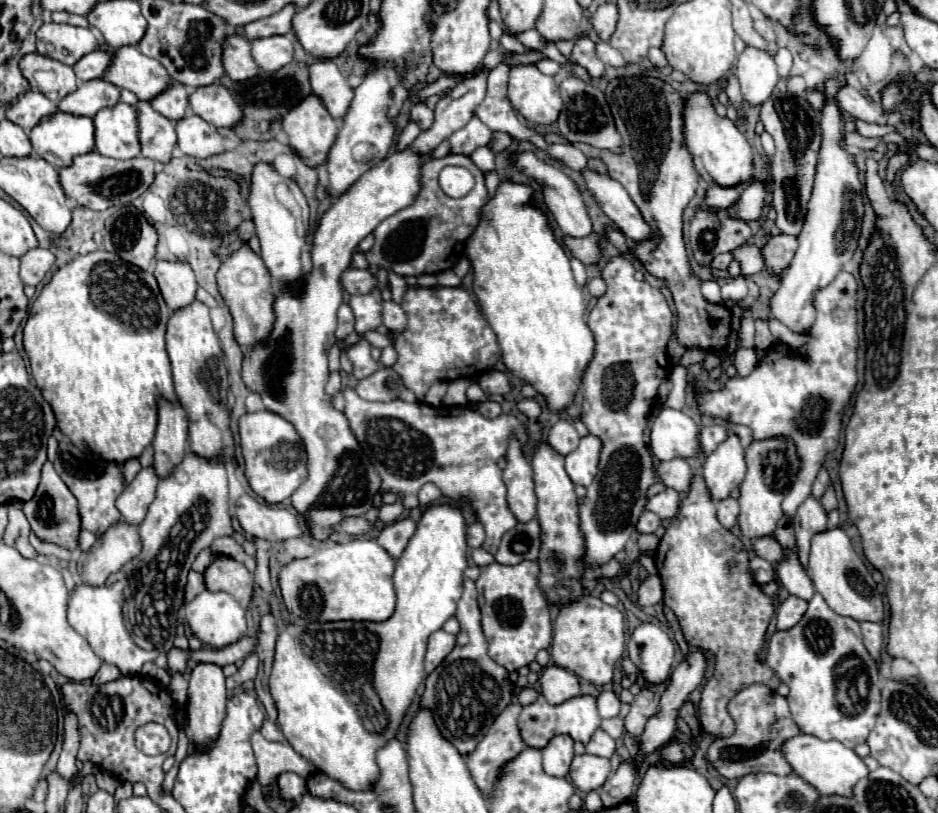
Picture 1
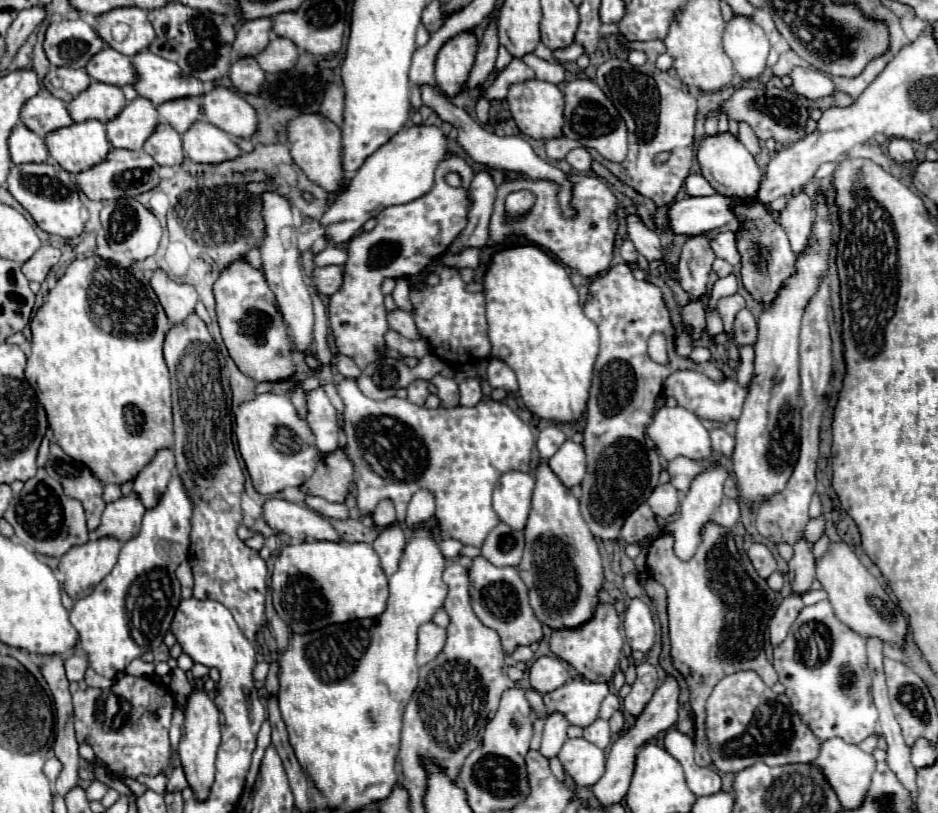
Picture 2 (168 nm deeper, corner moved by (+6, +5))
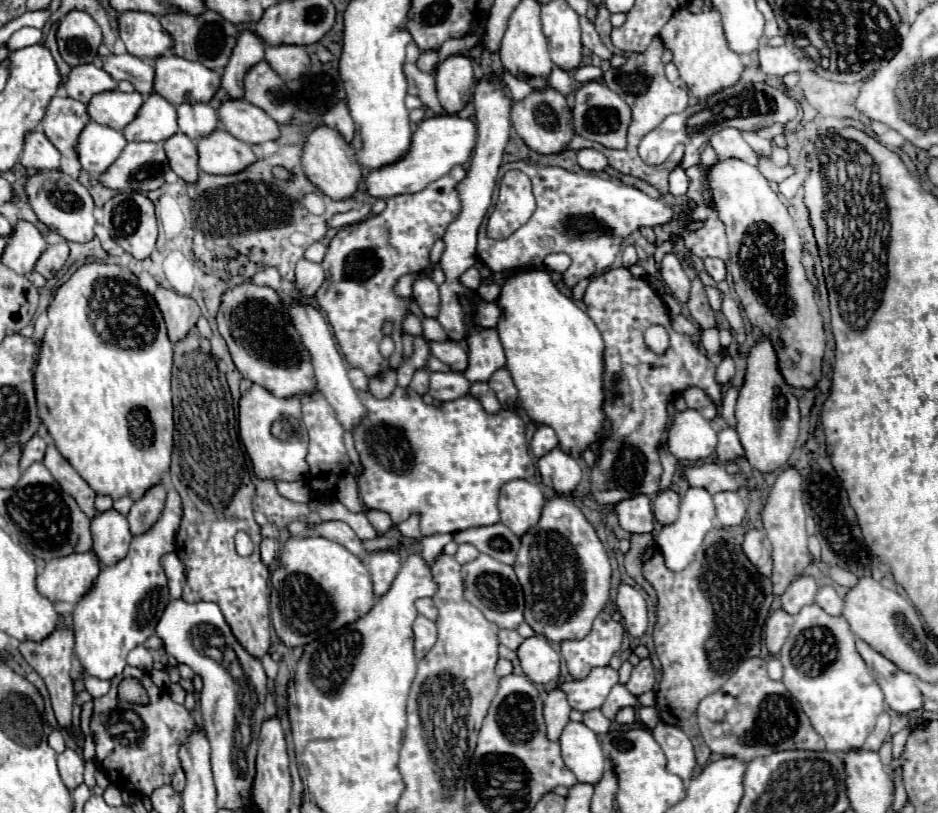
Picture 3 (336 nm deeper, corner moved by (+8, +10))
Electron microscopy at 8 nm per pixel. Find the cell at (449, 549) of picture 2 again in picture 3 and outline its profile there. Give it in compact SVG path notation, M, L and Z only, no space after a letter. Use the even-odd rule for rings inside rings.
M430 535L430 537L422 537L422 557L432 563L436 561L436 557L442 553L444 545L452 541L452 535Z

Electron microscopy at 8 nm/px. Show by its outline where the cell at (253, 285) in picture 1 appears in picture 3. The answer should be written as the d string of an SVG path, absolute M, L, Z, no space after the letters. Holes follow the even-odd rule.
M246 281L226 289L216 323L242 377L266 387L276 397L306 395L316 389L310 355L304 349L300 335L292 327L288 309L272 287Z

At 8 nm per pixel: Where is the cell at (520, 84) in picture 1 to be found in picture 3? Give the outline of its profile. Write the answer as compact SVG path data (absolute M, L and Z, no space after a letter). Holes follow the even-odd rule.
M534 89L528 97L524 97L522 101L516 101L512 105L512 125L516 129L516 133L522 137L522 141L538 153L560 153L562 149L566 149L568 141L574 137L574 129L572 129L572 115L570 115L570 107L566 103L566 97L562 93L558 93L556 89Z

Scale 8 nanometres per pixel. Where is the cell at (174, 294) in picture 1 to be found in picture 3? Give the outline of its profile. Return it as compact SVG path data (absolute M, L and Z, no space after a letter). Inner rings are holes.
M164 287L156 289L154 299L164 315L170 341L176 343L182 337L186 337L190 327L194 327L200 317L200 307L196 305L196 301L192 297L180 295L180 293L176 293L172 289L164 289Z

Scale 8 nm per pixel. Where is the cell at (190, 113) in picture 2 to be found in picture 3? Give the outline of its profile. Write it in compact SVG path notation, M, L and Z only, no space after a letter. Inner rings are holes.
M196 103L196 105L178 105L178 129L186 133L192 141L212 133L218 127L216 111L210 103Z

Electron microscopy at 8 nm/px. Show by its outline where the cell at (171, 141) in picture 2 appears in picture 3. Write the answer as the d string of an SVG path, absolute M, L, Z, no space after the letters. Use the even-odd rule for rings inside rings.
M174 133L172 137L168 137L168 141L162 143L164 151L168 153L168 163L172 167L172 171L182 177L184 181L196 181L198 177L198 153L196 153L196 145L184 135L184 133Z

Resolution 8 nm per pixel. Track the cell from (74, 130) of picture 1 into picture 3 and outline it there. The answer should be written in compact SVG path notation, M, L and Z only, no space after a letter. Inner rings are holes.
M90 121L80 133L80 141L76 141L76 155L84 171L100 175L104 173L126 147L126 139L122 131L104 129L104 125L96 125Z

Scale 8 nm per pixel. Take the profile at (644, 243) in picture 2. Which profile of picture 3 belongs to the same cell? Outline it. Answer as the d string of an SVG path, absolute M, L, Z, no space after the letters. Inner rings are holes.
M664 255L662 263L660 263L660 273L664 283L668 285L670 293L684 303L688 299L688 289L690 289L690 277L684 271L684 265L680 263L680 259L676 255Z

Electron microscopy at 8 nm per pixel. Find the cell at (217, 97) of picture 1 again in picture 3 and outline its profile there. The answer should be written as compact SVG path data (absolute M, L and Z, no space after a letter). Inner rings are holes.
M226 99L218 107L218 121L236 139L254 145L274 141L278 137L278 125L256 105L248 105L244 99Z

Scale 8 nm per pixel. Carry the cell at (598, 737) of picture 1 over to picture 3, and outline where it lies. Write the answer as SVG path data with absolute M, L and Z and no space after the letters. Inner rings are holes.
M594 709L594 711L584 713L584 725L590 727L596 735L604 735L604 733L608 733L610 721L600 713L600 709Z

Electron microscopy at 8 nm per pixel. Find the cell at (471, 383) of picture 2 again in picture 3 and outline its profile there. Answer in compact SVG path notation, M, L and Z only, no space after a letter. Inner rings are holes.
M430 373L430 395L436 401L454 401L470 393L470 381L462 373Z

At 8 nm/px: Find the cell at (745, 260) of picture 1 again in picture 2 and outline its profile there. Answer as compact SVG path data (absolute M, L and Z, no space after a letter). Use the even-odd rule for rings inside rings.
M720 232L710 240L710 246L714 250L714 254L726 262L730 262L732 266L736 266L740 262L740 254L736 250L736 242L734 242L734 232Z

